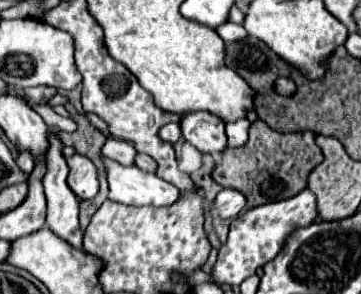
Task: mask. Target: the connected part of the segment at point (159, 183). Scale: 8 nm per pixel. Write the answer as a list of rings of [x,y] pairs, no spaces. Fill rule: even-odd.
[[[105,158],[109,174],[109,198],[131,206],[169,206],[179,200],[179,190],[163,182],[157,174],[139,170],[137,166],[121,166]]]

